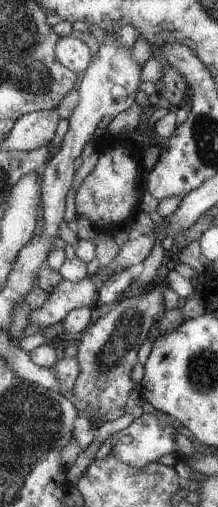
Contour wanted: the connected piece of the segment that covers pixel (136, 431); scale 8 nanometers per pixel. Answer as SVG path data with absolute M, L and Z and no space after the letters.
M144 412L143 416L134 419L134 422L128 428L115 432L112 435L112 448L111 453L115 454L118 460L124 464L140 468L145 467L147 464L156 463L159 458L166 456L166 454L179 455L178 447L174 441L176 436L176 429L170 426L164 418L168 415L158 417L154 413Z

